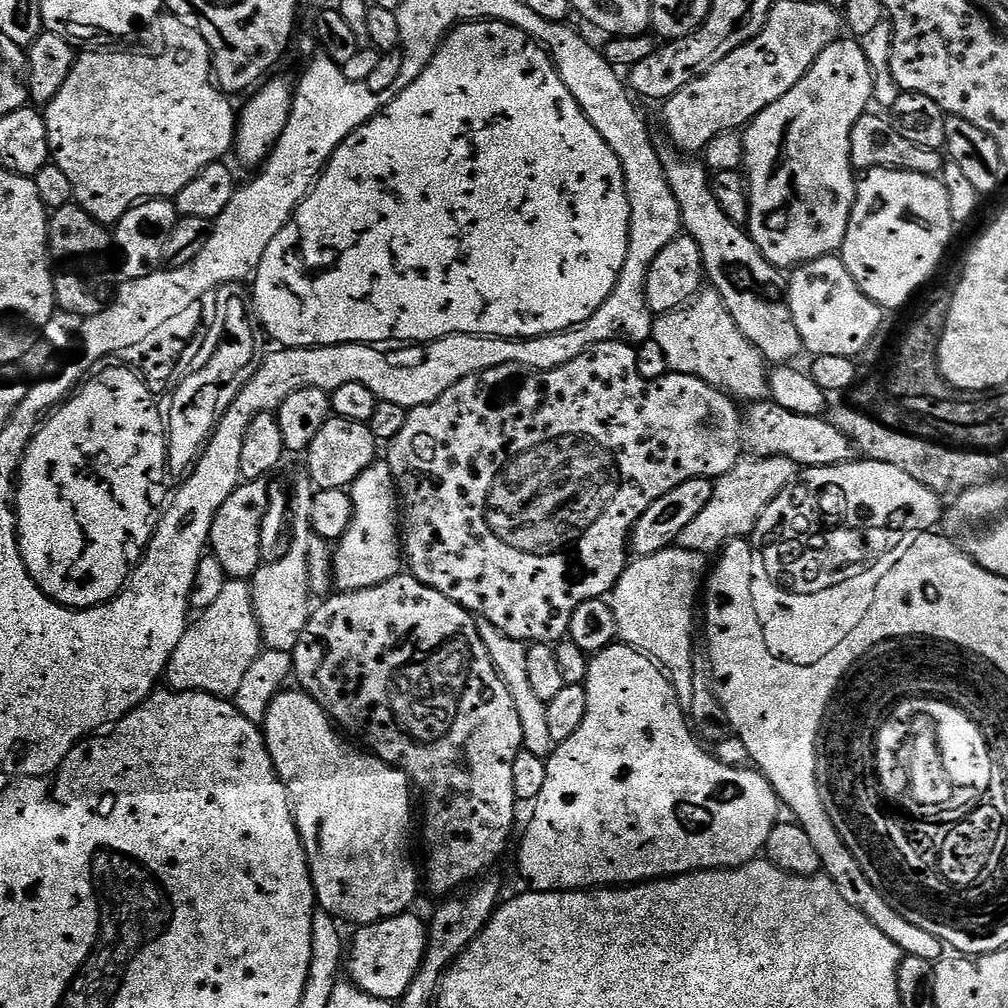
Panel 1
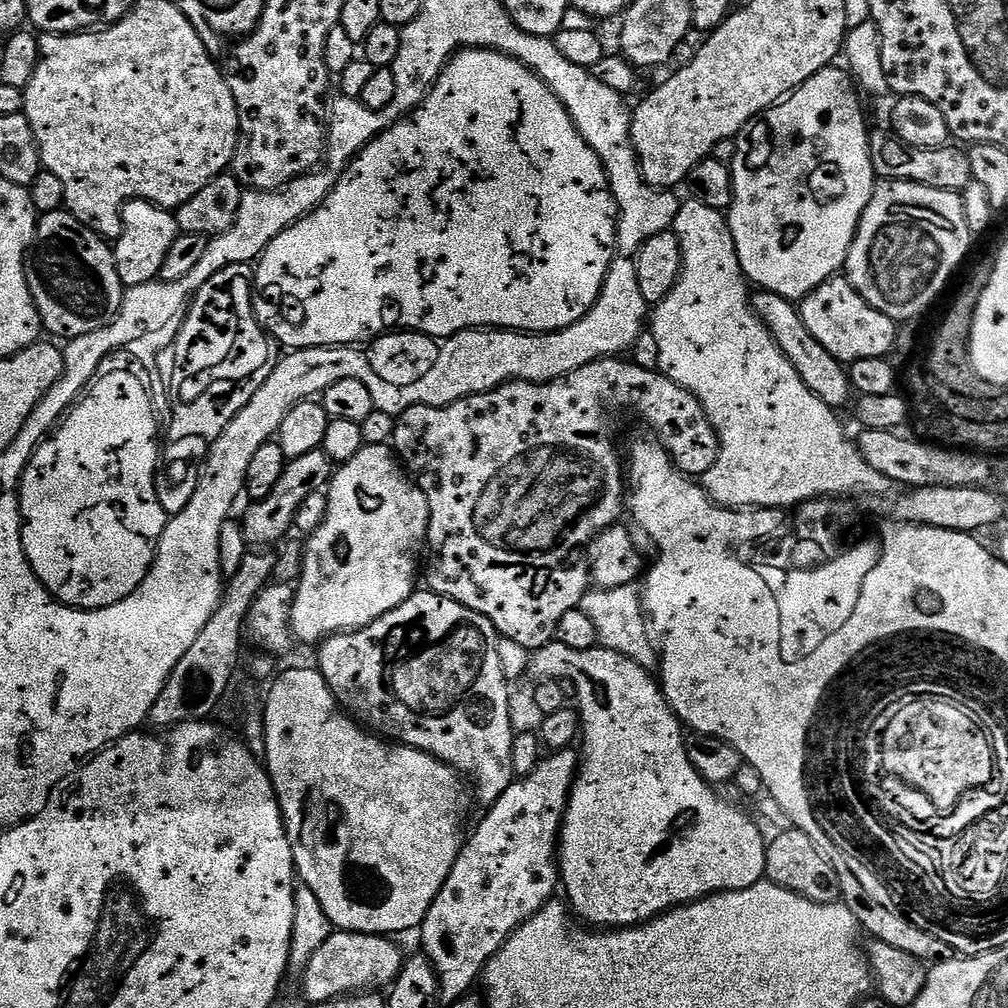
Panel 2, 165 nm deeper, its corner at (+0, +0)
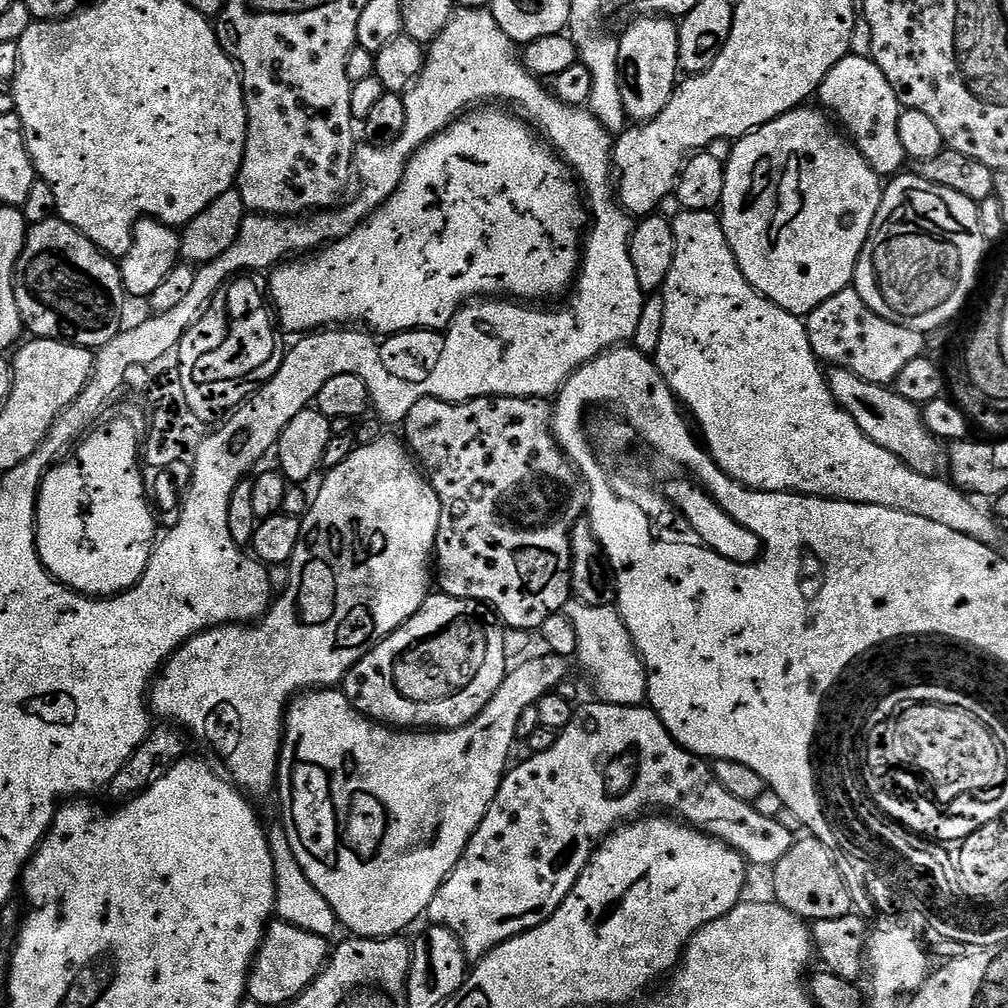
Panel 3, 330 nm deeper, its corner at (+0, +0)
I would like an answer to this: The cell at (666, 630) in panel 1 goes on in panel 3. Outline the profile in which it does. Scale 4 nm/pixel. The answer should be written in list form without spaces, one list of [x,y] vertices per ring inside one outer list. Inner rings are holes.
[[[572,598],[562,609],[564,616],[574,626],[574,634],[578,636],[575,663],[580,663],[580,668],[592,679],[592,688],[596,691],[595,699],[605,704],[630,706],[639,708],[648,698],[648,672],[644,668],[644,660],[640,651],[634,646],[630,638],[630,630],[626,630],[626,622],[622,622],[620,612],[611,603],[602,606],[590,606],[586,602]]]

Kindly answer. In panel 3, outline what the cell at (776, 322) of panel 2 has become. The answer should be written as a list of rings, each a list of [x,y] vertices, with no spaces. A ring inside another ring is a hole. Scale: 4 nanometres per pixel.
[[[829,367],[826,375],[828,389],[832,391],[836,404],[846,410],[846,414],[850,414],[854,422],[858,422],[858,430],[862,430],[862,434],[866,434],[870,442],[882,446],[882,450],[890,450],[890,454],[906,462],[906,466],[918,470],[918,474],[941,475],[942,465],[946,460],[946,448],[926,426],[921,405],[902,398],[895,387],[866,382],[866,378],[858,378],[858,374],[845,368]]]

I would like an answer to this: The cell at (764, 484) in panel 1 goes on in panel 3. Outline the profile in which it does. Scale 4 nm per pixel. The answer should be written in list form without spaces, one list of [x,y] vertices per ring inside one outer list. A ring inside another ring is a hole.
[[[680,210],[677,213],[677,216],[674,216],[672,220],[672,229],[676,235],[674,266],[670,266],[670,274],[662,289],[666,319],[662,322],[662,338],[658,341],[654,363],[664,381],[670,386],[670,390],[676,395],[681,405],[687,409],[690,416],[690,411],[692,411],[693,417],[691,416],[691,419],[698,425],[699,435],[712,455],[712,461],[731,480],[737,480],[739,484],[744,484],[759,492],[799,492],[801,496],[827,496],[829,500],[849,500],[855,504],[886,506],[890,510],[914,514],[918,518],[927,518],[929,522],[938,522],[938,526],[947,526],[950,530],[958,530],[958,534],[966,534],[983,544],[999,545],[999,526],[1001,527],[1001,525],[991,515],[988,517],[978,505],[972,504],[973,497],[969,493],[957,488],[951,479],[918,474],[918,470],[906,466],[906,462],[902,462],[897,456],[890,454],[890,450],[882,450],[882,446],[870,442],[870,438],[866,438],[866,434],[862,434],[862,430],[858,430],[858,422],[854,422],[854,418],[850,418],[850,414],[846,414],[846,410],[842,410],[836,404],[835,398],[832,397],[832,391],[828,389],[825,369],[822,367],[821,361],[816,359],[814,350],[810,346],[807,323],[801,317],[782,310],[782,306],[770,302],[765,296],[761,296],[759,290],[750,286],[750,282],[736,264],[734,250],[730,250],[730,242],[726,242],[726,234],[724,227],[720,224],[719,215],[715,211]]]

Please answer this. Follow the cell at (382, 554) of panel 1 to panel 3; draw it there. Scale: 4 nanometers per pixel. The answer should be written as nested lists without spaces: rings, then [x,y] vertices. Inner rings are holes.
[[[381,438],[379,440],[375,440],[374,442],[370,442],[369,444],[359,445],[354,451],[350,453],[350,455],[346,458],[346,462],[342,462],[337,468],[331,469],[327,473],[328,477],[324,480],[324,485],[321,486],[320,489],[317,490],[316,496],[311,497],[308,511],[304,513],[302,517],[302,535],[300,537],[300,541],[298,542],[298,546],[294,550],[294,554],[292,555],[292,559],[290,563],[287,565],[288,568],[288,589],[285,590],[284,593],[277,595],[275,599],[273,599],[269,609],[264,613],[263,616],[260,617],[259,620],[249,623],[247,626],[242,624],[222,624],[218,628],[208,628],[205,632],[197,632],[195,636],[191,636],[183,646],[175,652],[170,659],[168,659],[167,664],[164,665],[163,668],[160,669],[151,689],[150,689],[150,708],[153,713],[164,722],[171,722],[173,725],[179,726],[184,729],[185,733],[197,736],[198,739],[201,740],[204,744],[209,744],[210,747],[213,748],[214,751],[220,755],[220,760],[222,763],[228,767],[227,775],[231,777],[233,781],[249,797],[257,798],[256,796],[268,796],[273,795],[274,789],[278,784],[278,769],[280,766],[280,741],[284,735],[284,714],[288,711],[288,705],[290,701],[309,691],[309,690],[328,690],[333,686],[339,685],[341,681],[344,679],[344,675],[348,673],[351,668],[354,667],[360,661],[360,659],[366,655],[370,650],[374,650],[374,646],[378,646],[385,638],[387,638],[391,632],[394,630],[398,630],[407,620],[413,616],[414,614],[418,614],[418,610],[420,607],[424,605],[426,602],[426,598],[430,594],[430,588],[428,588],[428,571],[433,571],[434,568],[434,553],[436,551],[436,535],[438,534],[438,526],[440,525],[440,515],[442,514],[442,506],[440,505],[440,499],[438,498],[438,494],[432,488],[432,484],[429,482],[427,475],[418,467],[417,461],[414,459],[411,451],[399,439],[396,440],[387,440],[387,438]]]

